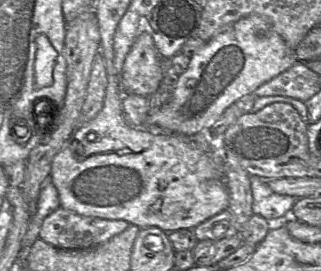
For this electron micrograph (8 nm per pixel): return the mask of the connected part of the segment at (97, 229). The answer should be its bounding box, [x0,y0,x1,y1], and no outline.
[39,206,129,249]

